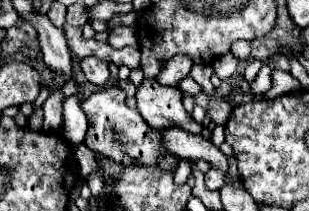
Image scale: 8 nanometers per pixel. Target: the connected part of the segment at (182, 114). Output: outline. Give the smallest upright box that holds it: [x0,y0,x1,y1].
[136,79,202,133]

